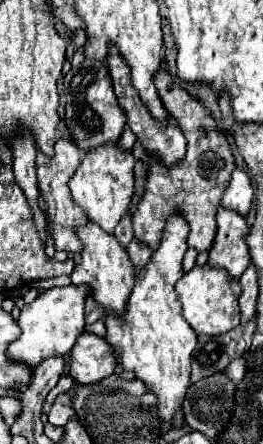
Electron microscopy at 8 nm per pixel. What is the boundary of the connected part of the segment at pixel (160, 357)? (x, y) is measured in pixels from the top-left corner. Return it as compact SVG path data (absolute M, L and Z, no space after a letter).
M175 212L169 220L167 226L163 230L159 248L153 252L151 260L147 262L147 266L143 266L143 270L139 270L137 278L135 278L135 286L133 292L127 300L127 314L123 314L123 318L105 318L105 326L107 326L107 342L115 348L115 354L119 358L119 364L123 366L123 370L133 370L135 376L139 380L143 380L153 394L157 394L159 398L159 414L163 420L167 420L173 428L183 426L183 398L185 392L189 388L189 370L191 370L191 352L197 346L197 334L191 330L191 326L187 326L185 318L181 316L181 306L175 294L175 282L183 276L183 256L187 252L187 234L189 234L189 226L187 220L183 218L183 214Z

